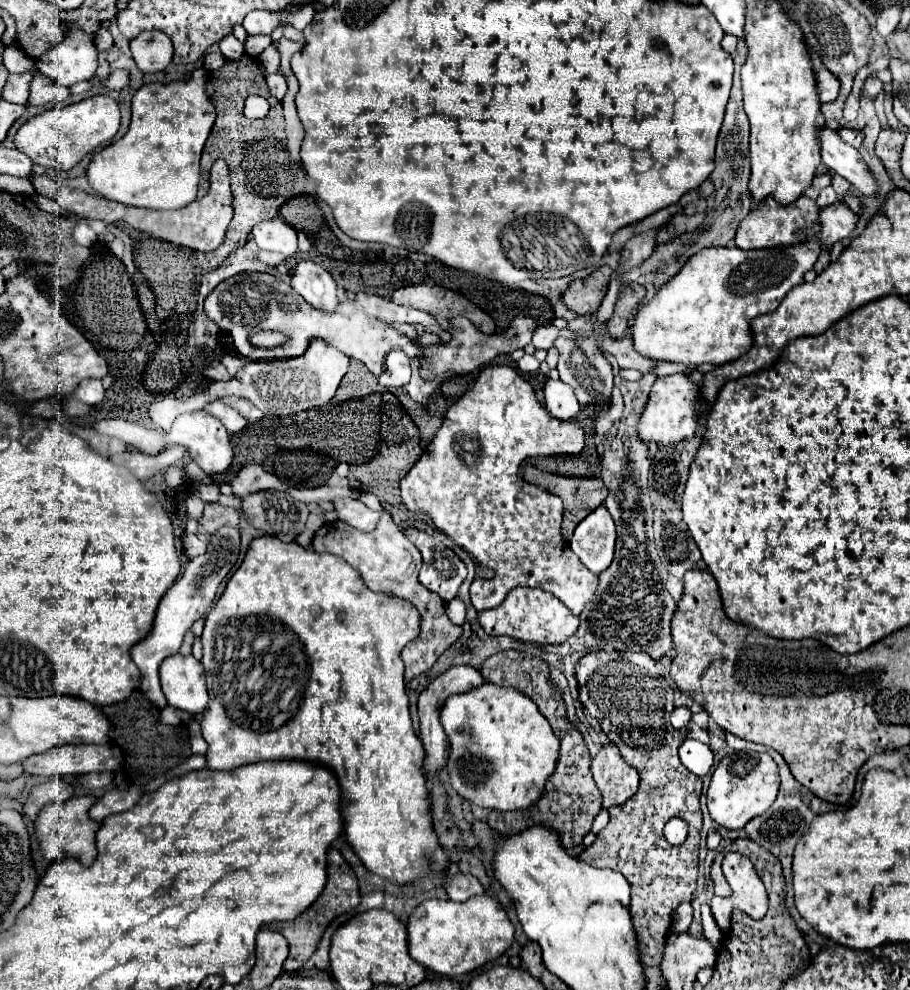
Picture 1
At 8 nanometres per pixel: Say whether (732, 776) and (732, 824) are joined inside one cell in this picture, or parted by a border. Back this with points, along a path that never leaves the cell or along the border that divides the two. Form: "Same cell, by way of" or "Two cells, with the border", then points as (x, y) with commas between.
Same cell, by way of (737, 807)

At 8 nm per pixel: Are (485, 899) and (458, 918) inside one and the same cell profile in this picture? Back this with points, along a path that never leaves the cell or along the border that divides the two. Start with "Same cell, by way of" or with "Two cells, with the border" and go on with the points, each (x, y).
Same cell, by way of (471, 907)

